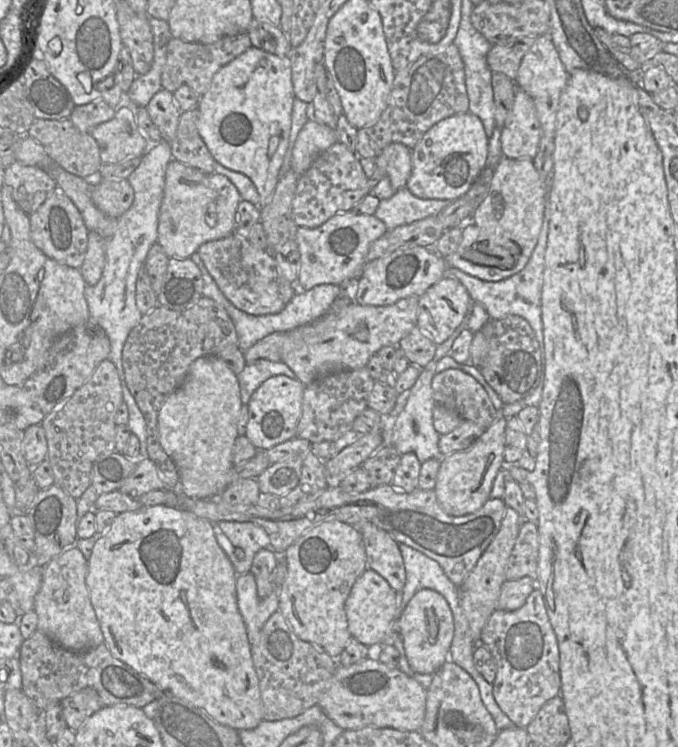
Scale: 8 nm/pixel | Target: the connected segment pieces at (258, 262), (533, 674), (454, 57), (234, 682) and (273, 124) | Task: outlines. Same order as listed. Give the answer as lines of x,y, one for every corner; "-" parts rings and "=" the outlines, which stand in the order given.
236,233
202,244
197,254
225,297
248,314
279,313
296,294
304,291
297,281
291,283
280,275
273,253
256,247
=
533,590
525,604
517,610
496,609
482,629
479,643
491,652
497,665
496,677
492,683
495,701
515,726
526,728
540,708
561,692
557,637
550,623
545,600
540,590
=
452,43
442,52
423,55
406,69
395,71
387,107
376,122
357,131
355,154
360,158
375,159
391,143
401,143
413,149
436,123
453,115
467,113
468,108
464,63
458,48
=
153,505
117,514
110,528
96,541
88,559
86,584
99,621
104,643
111,654
155,683
163,693
179,697
202,709
220,724
236,730
255,728
262,720
259,679
254,667
246,626
238,608
236,578
232,562
217,542
213,522
191,511
170,505
=
250,47
217,71
208,90
200,96
197,105
197,130
213,158
220,165
250,178
260,195
261,206
272,198
281,175
289,143
295,98
288,56
279,57
259,48

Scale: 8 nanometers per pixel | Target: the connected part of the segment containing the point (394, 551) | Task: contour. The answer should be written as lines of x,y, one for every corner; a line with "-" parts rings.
370,522
354,527
363,539
367,568
385,578
396,592
402,592
406,571
399,543
388,532

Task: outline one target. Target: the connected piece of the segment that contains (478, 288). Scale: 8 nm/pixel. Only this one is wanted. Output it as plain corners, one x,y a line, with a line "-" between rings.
544,216
537,243
528,262
521,271
508,278
495,282
484,281
453,267
447,268
445,275
459,280
466,288
470,298
485,308
491,320
502,319
508,315
517,315
524,318
531,326
541,348
541,352
543,347
543,324
541,319
540,297
543,284
544,255
547,246
548,230
549,217

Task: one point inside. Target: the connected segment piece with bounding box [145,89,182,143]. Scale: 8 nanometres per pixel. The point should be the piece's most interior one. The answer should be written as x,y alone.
162,108

